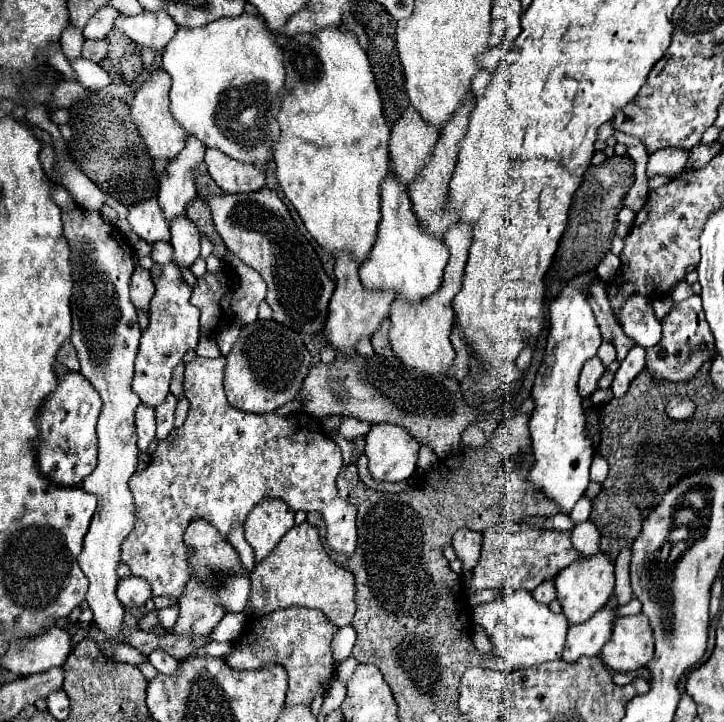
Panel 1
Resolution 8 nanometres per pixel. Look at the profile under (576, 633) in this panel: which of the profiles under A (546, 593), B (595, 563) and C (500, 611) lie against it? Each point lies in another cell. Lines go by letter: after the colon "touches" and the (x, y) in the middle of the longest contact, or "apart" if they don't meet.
A: apart
B: touches (592, 616)
C: touches (565, 641)

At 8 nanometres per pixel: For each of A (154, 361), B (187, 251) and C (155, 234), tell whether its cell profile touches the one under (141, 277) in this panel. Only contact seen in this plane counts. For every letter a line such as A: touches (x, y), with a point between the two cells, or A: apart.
A: touches (154, 289)
B: apart
C: apart

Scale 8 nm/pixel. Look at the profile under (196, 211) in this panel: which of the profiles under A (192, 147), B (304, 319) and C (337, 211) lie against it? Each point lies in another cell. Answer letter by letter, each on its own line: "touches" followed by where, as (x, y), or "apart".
A: touches (188, 202)
B: touches (214, 225)
C: apart

